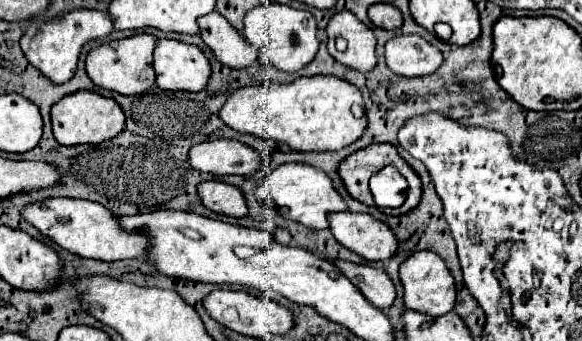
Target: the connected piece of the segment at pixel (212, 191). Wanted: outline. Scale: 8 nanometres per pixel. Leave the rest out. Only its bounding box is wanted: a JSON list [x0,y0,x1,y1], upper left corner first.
[197,180,247,218]

